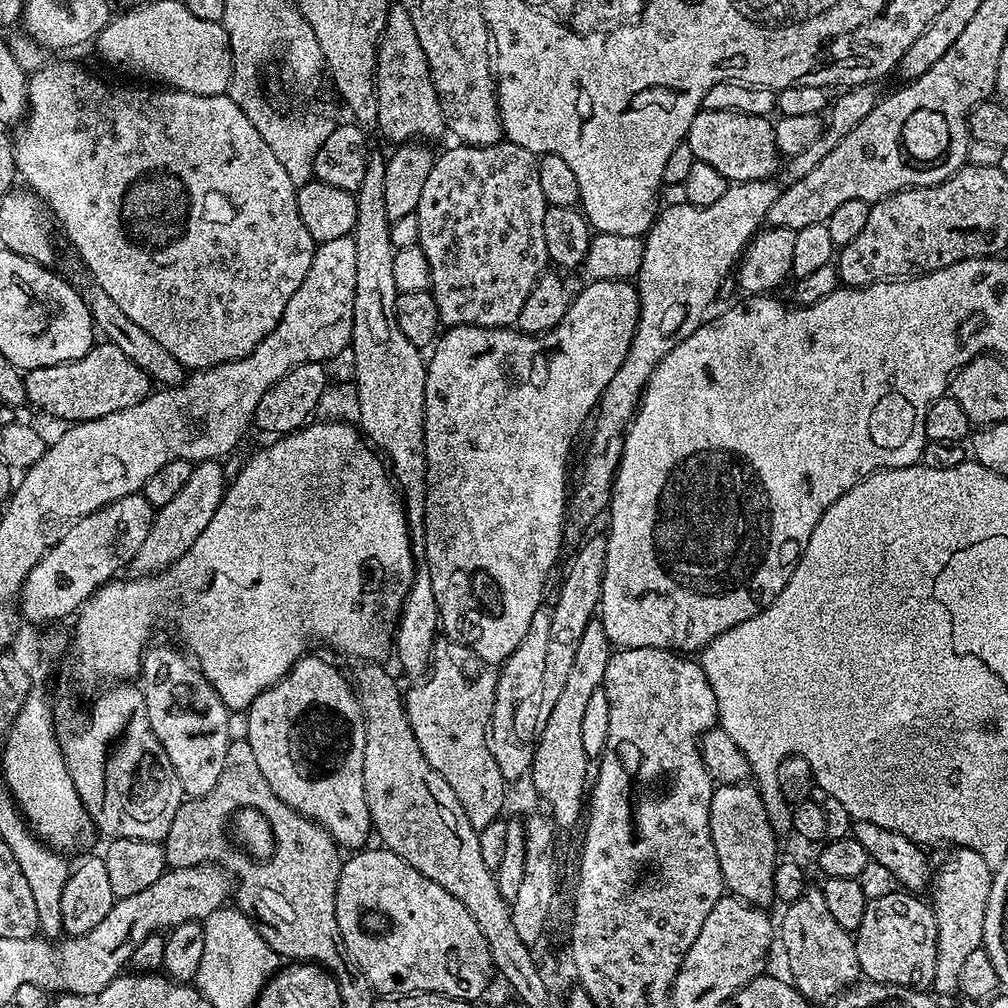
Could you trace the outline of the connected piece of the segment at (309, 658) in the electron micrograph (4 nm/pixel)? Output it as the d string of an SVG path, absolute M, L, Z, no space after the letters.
M305 654L277 684L252 700L246 716L248 745L272 793L298 815L326 829L341 849L363 849L374 829L363 788L364 715L349 677L347 680L334 665L319 660L316 654Z

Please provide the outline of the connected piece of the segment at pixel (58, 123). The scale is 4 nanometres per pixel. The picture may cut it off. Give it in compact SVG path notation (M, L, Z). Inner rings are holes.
M51 60L41 64L28 77L28 111L22 120L24 128L17 127L15 129L17 132L14 132L14 162L19 179L23 183L25 180L33 188L29 189L43 203L45 200L49 210L60 219L60 228L64 231L65 238L76 247L81 262L85 264L81 265L86 269L88 275L98 282L98 286L102 286L102 290L106 290L106 294L110 294L114 306L118 306L118 310L122 310L122 314L126 314L126 318L130 318L130 322L138 322L138 326L142 326L142 330L146 330L146 334L151 334L161 346L166 346L166 350L170 350L170 354L174 354L174 358L178 358L178 362L184 365L185 369L212 368L216 364L224 364L227 360L237 360L252 352L254 346L258 346L258 342L262 342L262 338L266 338L266 334L270 334L270 330L274 330L278 326L278 322L286 310L286 302L290 302L294 290L298 290L298 286L302 286L302 282L306 278L306 270L310 270L312 254L318 247L317 241L312 239L310 230L306 230L306 222L302 222L302 218L298 214L298 202L296 201L298 185L292 181L290 174L286 174L286 166L282 162L278 162L274 150L270 150L270 146L266 146L266 142L262 142L262 134L258 134L258 130L254 130L250 118L246 118L246 114L242 114L240 107L227 94L199 96L189 92L180 92L177 88L167 86L139 88L136 84L107 84L106 81L99 80L86 65L79 64L76 60Z

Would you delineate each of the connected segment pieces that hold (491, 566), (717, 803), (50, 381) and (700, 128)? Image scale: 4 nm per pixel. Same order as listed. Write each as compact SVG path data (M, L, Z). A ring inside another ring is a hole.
M608 280L585 283L585 288L569 303L562 322L556 328L543 334L529 334L521 332L515 327L483 328L463 324L457 328L449 327L435 341L430 355L426 360L428 373L426 374L426 406L424 407L424 457L428 463L426 470L426 506L424 507L424 545L426 546L425 562L430 566L430 587L434 590L434 602L438 606L440 627L445 637L451 638L458 631L460 612L464 612L464 603L468 595L474 591L472 575L475 572L485 572L496 583L500 591L500 624L492 628L490 646L479 652L479 659L488 664L503 665L510 654L526 638L530 630L530 621L534 614L545 603L544 583L560 556L560 547L566 544L564 539L564 525L566 523L566 501L570 490L566 486L566 464L568 462L568 447L576 436L576 431L584 424L584 419L593 415L594 409L600 403L600 395L610 386L610 378L618 374L618 366L626 358L630 350L630 342L634 338L634 330L638 326L640 317L640 296L636 292L635 283L628 280Z
M748 782L713 787L710 830L714 838L714 850L722 866L724 887L746 904L767 906L776 900L774 870L778 855L776 856L776 832L772 828L775 827L773 821L768 819L759 787Z
M107 342L93 343L91 350L77 360L27 369L23 377L25 401L48 416L68 420L64 422L93 420L114 414L114 410L126 410L126 406L134 406L146 399L154 388L144 369L134 366L118 346Z
M701 110L696 113L694 122L690 122L686 142L697 160L706 162L706 166L714 166L714 170L718 170L718 174L730 182L741 184L751 180L766 180L773 175L778 161L776 140L772 137L773 127L773 121L766 116Z

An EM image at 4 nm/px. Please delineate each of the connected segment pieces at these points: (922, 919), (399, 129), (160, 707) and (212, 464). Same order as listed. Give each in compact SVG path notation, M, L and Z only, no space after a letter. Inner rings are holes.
M908 890L869 900L862 926L854 934L860 971L874 982L917 990L931 989L936 969L936 914Z
M398 2L392 3L388 8L384 29L380 35L380 45L376 47L376 119L374 124L375 127L380 127L381 134L384 135L386 139L393 140L393 145L396 146L419 137L416 136L419 132L424 136L436 136L440 131L443 133L446 128L444 115L440 109L440 103L438 102L438 94L434 90L434 82L432 81L432 75L430 74L430 66L426 62L426 54L422 54L422 42L418 42L418 30L414 30L414 22L410 22L410 14L406 14L406 10Z
M152 646L145 651L138 687L144 694L150 730L154 730L166 758L170 758L170 766L178 774L185 797L195 798L210 794L214 782L218 782L218 774L222 774L230 743L226 734L230 712L195 663L176 648Z
M202 460L193 463L186 486L182 486L182 490L178 490L178 494L174 494L174 498L166 502L166 506L155 509L150 534L146 534L146 542L142 542L138 554L130 561L133 573L155 574L162 568L169 568L174 561L182 558L182 554L190 550L198 534L202 534L202 530L206 530L206 526L210 524L210 518L214 518L214 510L218 510L224 497L226 476L224 480L222 465L220 460Z

